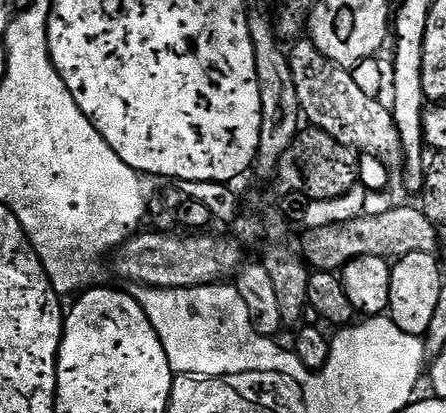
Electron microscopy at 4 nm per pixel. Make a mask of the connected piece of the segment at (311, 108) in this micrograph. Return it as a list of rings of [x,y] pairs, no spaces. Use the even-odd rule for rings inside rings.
[[[309,38],[297,40],[288,54],[292,81],[296,81],[296,97],[309,126],[328,133],[328,137],[336,137],[336,141],[353,147],[359,153],[380,157],[386,167],[397,169],[403,166],[402,145],[394,112],[387,104],[386,107],[382,104],[381,98],[368,97],[353,81],[351,72],[328,61],[328,57],[324,57],[324,53],[320,53]]]

